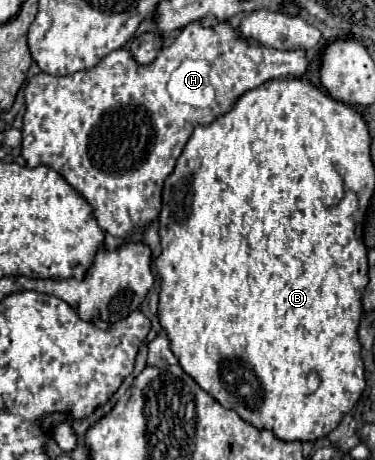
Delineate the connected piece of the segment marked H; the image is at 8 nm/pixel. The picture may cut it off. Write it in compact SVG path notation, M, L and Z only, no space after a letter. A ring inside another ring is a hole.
M191 23L185 29L181 29L177 39L169 47L165 47L159 53L159 57L149 65L139 65L133 61L133 57L127 49L117 49L117 51L111 51L109 55L105 55L99 61L99 65L95 65L93 69L87 69L87 71L77 71L73 75L63 75L63 77L55 77L55 75L47 75L47 73L39 73L39 75L31 77L25 87L27 111L23 115L23 145L21 145L23 157L29 167L37 167L39 163L43 163L47 167L53 167L57 173L61 173L67 179L67 183L71 187L75 187L93 205L99 227L109 233L115 233L115 237L125 239L137 231L143 233L145 227L159 217L163 181L173 171L175 161L181 155L181 149L185 147L187 139L191 137L191 131L195 129L195 125L209 125L213 119L227 113L233 107L233 103L239 99L239 95L243 95L245 91L255 89L255 87L263 85L265 81L277 79L277 77L289 77L289 75L301 77L307 71L307 67L309 67L309 59L303 49L281 51L281 49L271 49L271 47L261 47L261 45L247 45L247 41L243 41L229 23L219 23L215 27L203 27L199 23Z

